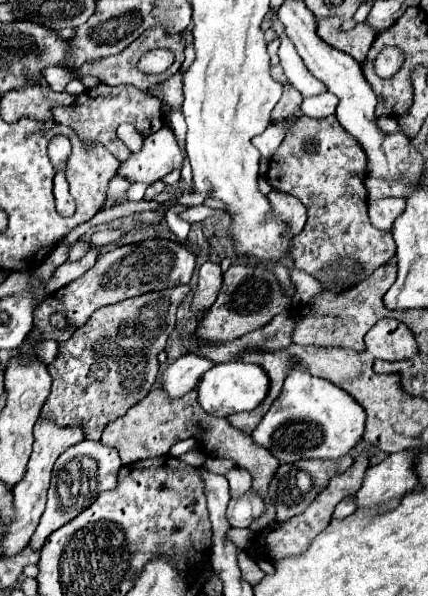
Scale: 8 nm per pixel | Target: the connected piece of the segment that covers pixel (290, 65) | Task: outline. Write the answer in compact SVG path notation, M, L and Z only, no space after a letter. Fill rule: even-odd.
M276 19L274 23L274 31L282 37L282 45L278 49L278 57L280 63L284 67L284 75L288 77L288 81L304 95L304 97L312 97L312 95L320 95L326 93L326 85L318 79L314 79L314 75L310 75L310 71L306 71L306 65L302 63L300 55L296 53L296 49L292 47L292 43L288 41L288 37L284 35L284 27L282 23Z

